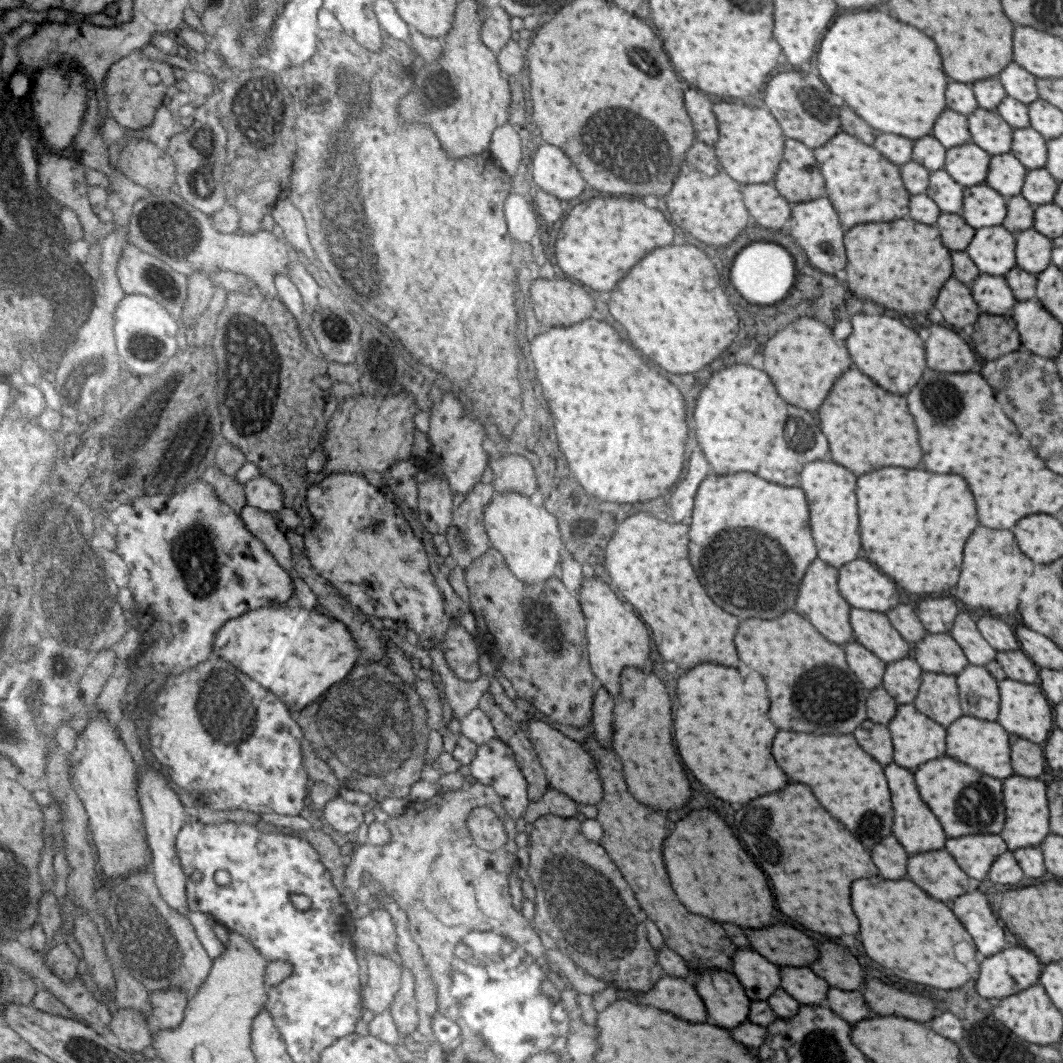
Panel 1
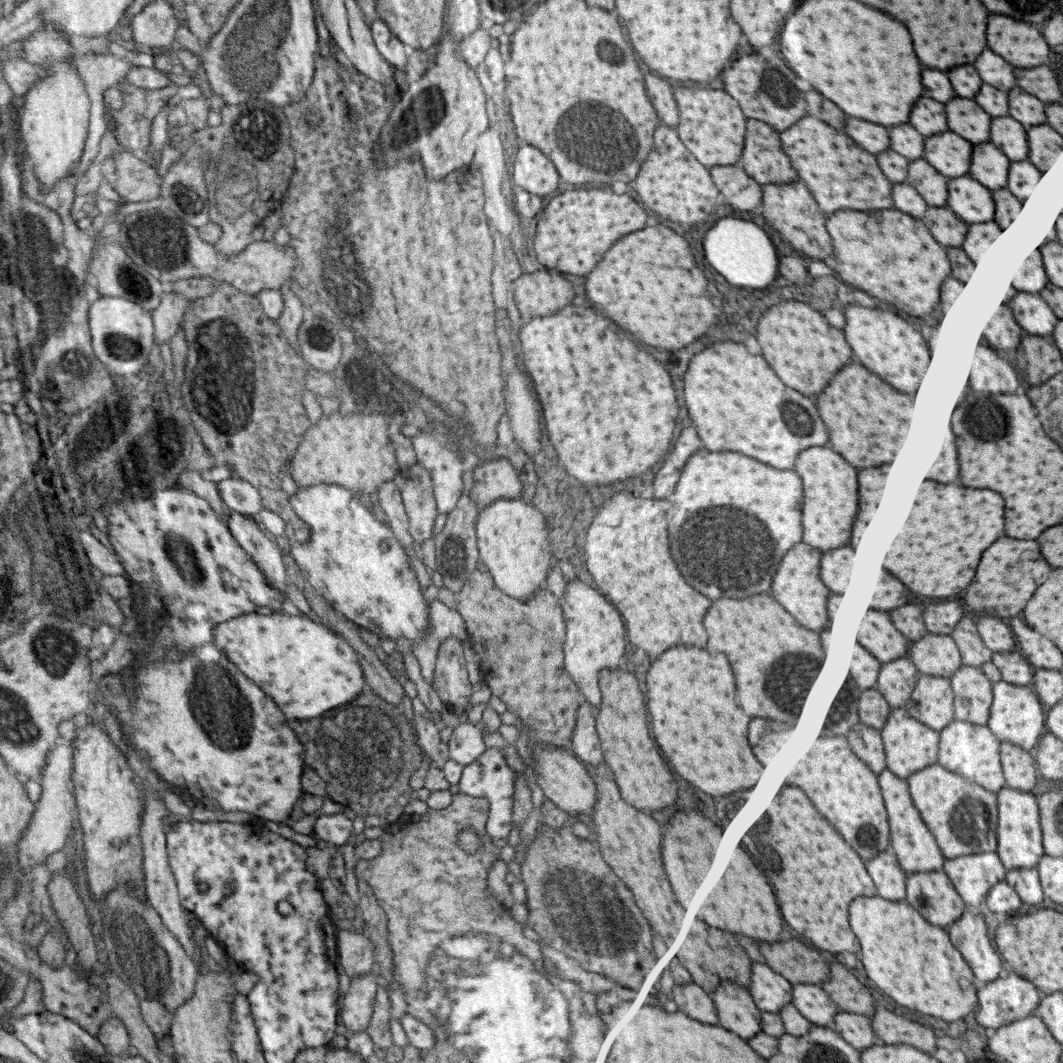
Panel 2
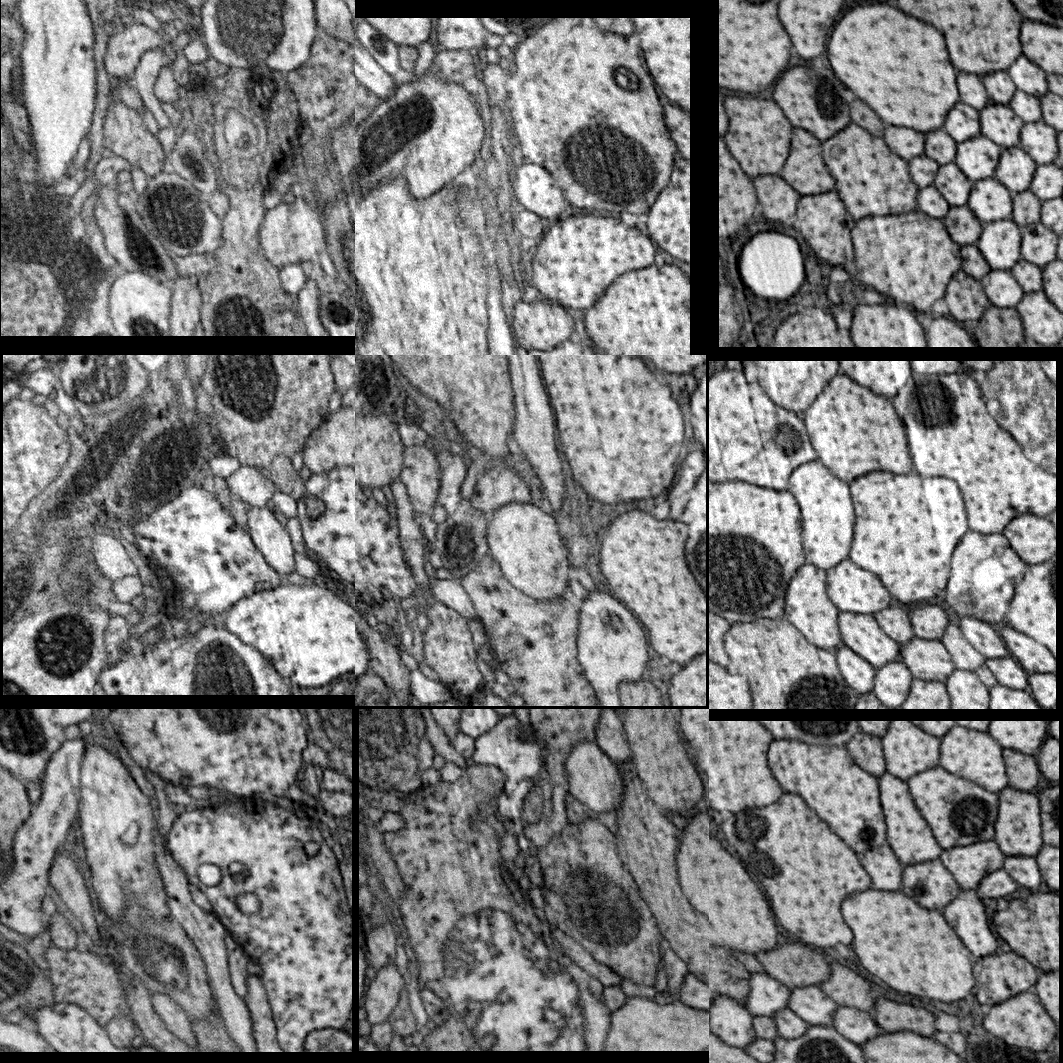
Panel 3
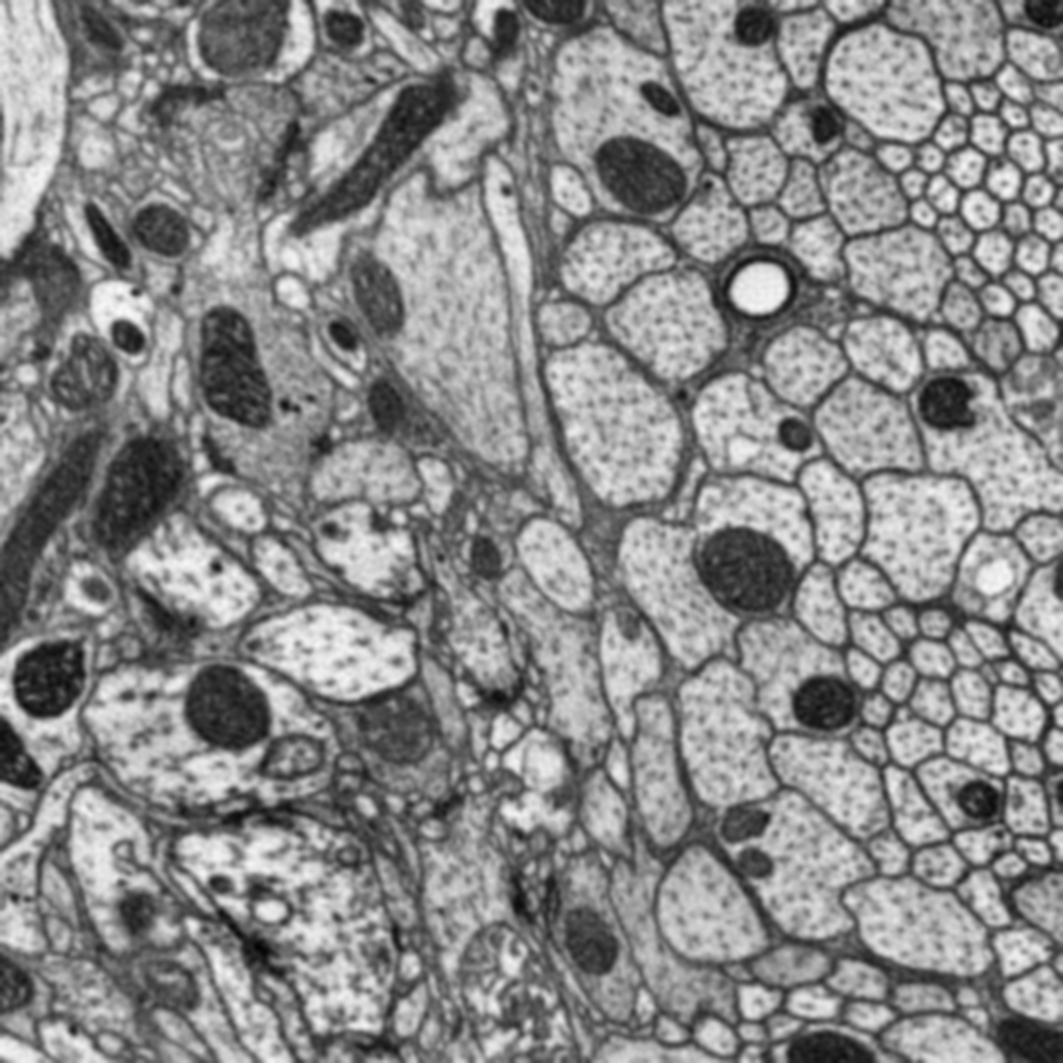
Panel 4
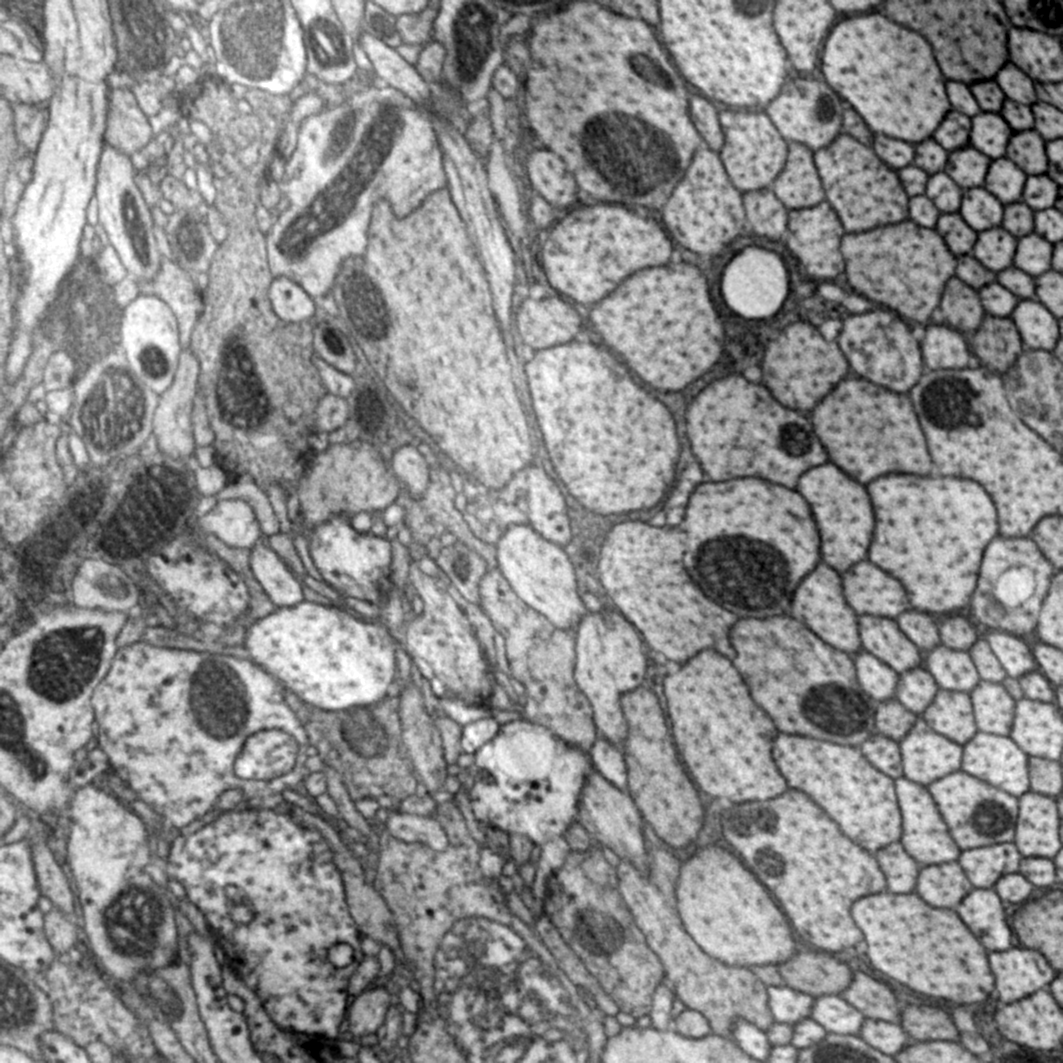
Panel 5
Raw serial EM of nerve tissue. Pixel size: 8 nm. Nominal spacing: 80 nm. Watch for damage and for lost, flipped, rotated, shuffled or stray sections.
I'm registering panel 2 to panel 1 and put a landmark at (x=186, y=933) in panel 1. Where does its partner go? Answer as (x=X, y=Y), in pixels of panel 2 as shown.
(x=172, y=933)

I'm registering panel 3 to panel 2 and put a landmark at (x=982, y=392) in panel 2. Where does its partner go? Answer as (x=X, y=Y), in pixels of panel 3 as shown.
(x=927, y=376)

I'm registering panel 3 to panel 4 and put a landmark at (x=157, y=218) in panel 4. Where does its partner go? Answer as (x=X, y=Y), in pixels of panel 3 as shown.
(x=174, y=203)

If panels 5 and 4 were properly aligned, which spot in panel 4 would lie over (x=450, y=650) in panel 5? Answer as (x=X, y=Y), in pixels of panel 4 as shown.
(x=479, y=646)

